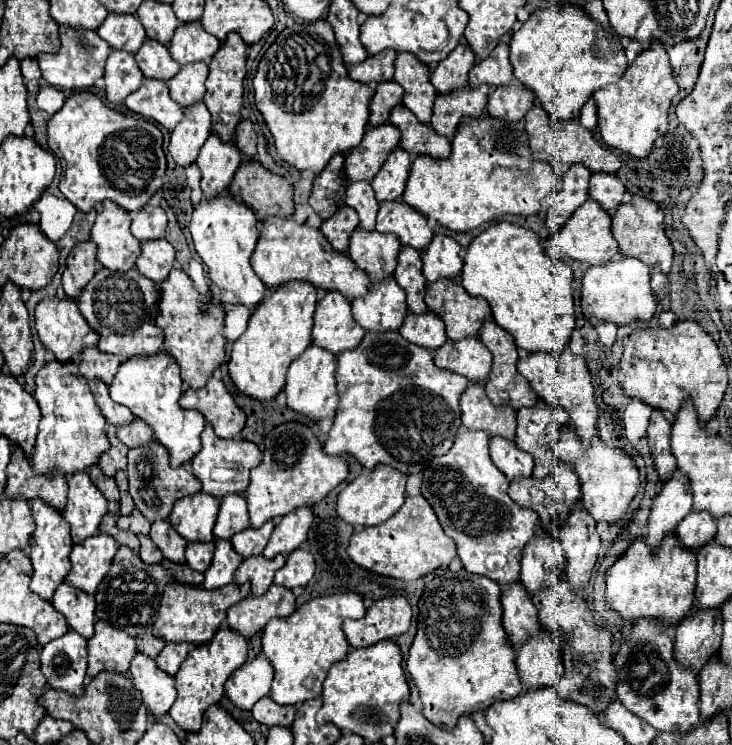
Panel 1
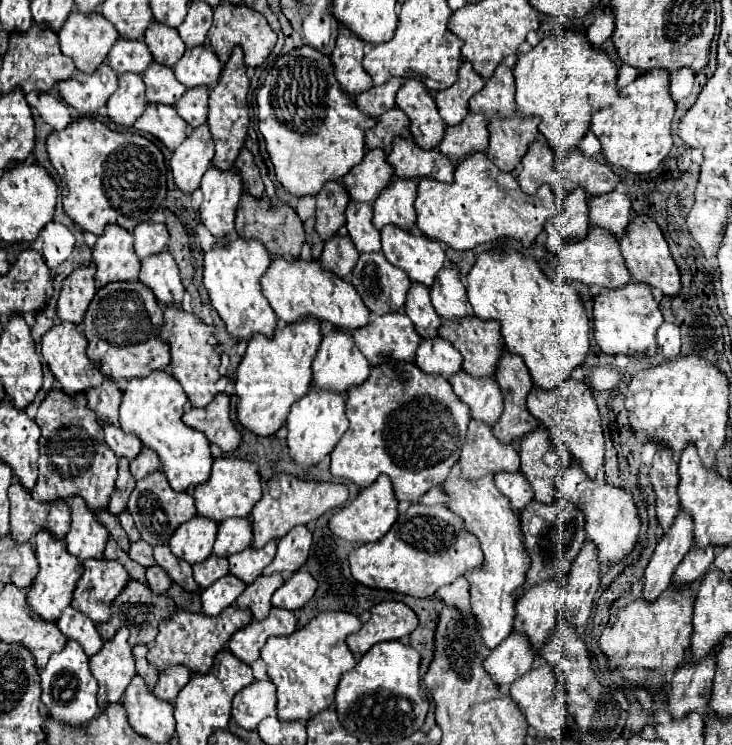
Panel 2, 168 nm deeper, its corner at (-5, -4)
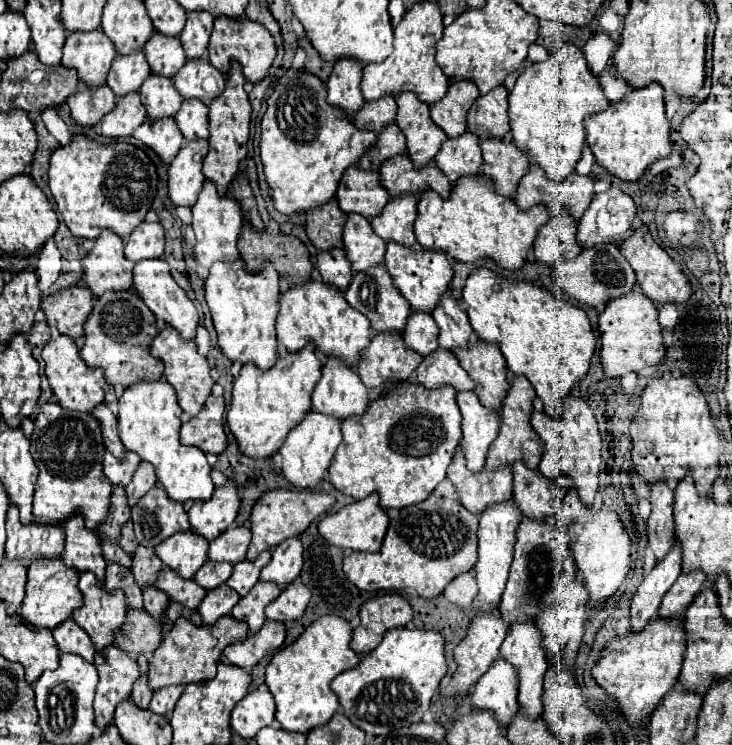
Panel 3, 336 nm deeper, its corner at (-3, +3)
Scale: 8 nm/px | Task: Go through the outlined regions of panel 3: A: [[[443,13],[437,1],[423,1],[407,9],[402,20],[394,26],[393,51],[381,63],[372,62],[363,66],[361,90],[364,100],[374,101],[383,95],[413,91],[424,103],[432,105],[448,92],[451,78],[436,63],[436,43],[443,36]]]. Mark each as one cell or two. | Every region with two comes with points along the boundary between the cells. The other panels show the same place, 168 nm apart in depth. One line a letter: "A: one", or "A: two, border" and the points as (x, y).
A: one

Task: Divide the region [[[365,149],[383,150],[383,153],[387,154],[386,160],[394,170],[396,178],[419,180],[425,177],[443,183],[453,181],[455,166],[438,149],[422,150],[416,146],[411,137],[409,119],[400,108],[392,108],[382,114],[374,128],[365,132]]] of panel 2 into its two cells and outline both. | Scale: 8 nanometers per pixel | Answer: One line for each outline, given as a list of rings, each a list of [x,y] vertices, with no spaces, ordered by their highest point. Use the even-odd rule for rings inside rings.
[[[400,108],[382,114],[374,128],[365,132],[365,149],[380,149],[389,154],[395,139],[410,138],[409,119]]]
[[[412,137],[395,139],[386,160],[394,170],[394,177],[419,180],[421,177],[451,183],[455,166],[438,149],[422,150]]]

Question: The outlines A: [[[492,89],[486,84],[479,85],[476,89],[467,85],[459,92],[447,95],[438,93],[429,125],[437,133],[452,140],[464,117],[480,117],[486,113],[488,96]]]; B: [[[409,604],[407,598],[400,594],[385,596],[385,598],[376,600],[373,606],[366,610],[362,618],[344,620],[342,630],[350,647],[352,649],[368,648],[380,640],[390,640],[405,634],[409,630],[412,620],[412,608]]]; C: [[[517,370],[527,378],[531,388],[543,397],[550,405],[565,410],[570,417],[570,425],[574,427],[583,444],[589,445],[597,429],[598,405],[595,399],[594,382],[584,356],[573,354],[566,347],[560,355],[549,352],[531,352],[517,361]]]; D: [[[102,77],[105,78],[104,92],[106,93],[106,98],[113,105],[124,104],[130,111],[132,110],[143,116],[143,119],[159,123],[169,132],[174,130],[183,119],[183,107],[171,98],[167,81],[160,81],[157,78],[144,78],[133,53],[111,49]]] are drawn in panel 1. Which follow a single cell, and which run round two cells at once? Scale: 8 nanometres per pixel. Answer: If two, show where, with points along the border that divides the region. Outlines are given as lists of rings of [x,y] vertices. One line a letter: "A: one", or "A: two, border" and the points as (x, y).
A: one
B: one
C: one
D: two, border (144, 78), (140, 86), (123, 103)

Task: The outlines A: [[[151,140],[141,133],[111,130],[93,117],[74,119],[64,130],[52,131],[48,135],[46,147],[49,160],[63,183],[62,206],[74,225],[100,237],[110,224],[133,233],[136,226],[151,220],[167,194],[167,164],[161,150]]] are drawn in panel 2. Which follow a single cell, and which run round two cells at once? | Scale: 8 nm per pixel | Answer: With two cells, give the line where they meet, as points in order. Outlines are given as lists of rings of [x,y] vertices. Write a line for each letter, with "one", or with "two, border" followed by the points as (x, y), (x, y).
A: one

